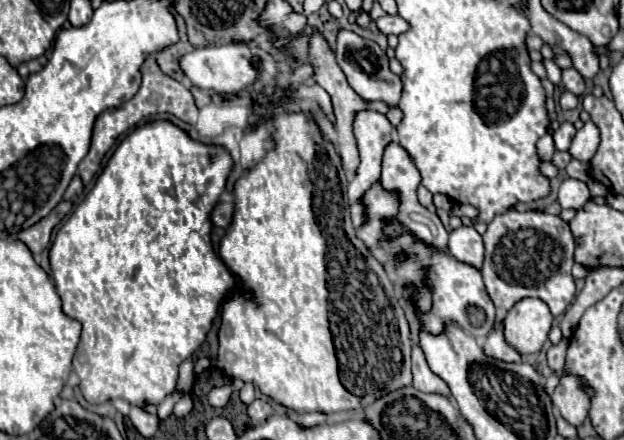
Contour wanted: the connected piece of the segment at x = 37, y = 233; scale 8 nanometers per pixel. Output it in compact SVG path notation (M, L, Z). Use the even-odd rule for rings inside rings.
M62 203L52 211L52 215L48 215L48 219L42 219L40 223L36 223L36 225L32 225L30 229L26 229L26 231L20 231L18 233L18 241L22 241L34 255L40 255L46 247L48 247L48 243L50 243L50 237L52 237L52 231L54 231L54 227L64 219L64 215L66 215L66 207L62 207Z

